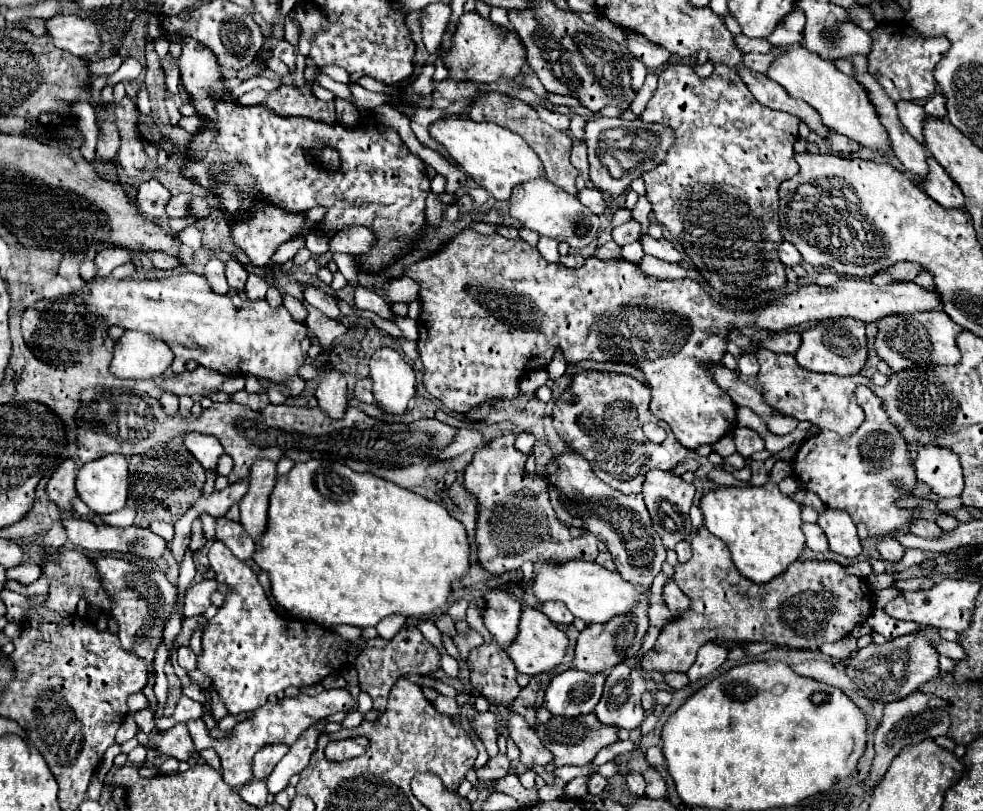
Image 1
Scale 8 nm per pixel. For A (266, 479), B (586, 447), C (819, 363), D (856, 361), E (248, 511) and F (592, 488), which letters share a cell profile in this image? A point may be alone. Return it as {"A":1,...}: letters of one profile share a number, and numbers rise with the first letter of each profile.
{"A":1,"B":2,"C":3,"D":3,"E":1,"F":4}

